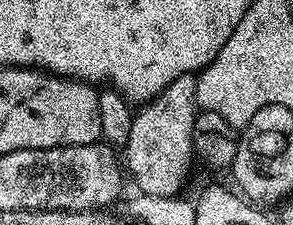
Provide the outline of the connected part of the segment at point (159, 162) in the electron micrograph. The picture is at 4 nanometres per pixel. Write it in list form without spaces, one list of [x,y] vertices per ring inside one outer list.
[[[195,77],[173,79],[165,91],[152,101],[140,104],[133,116],[133,127],[129,127],[129,139],[125,146],[125,169],[135,180],[140,194],[153,196],[176,196],[187,177],[187,168],[193,162],[193,123],[197,106],[195,104]]]

